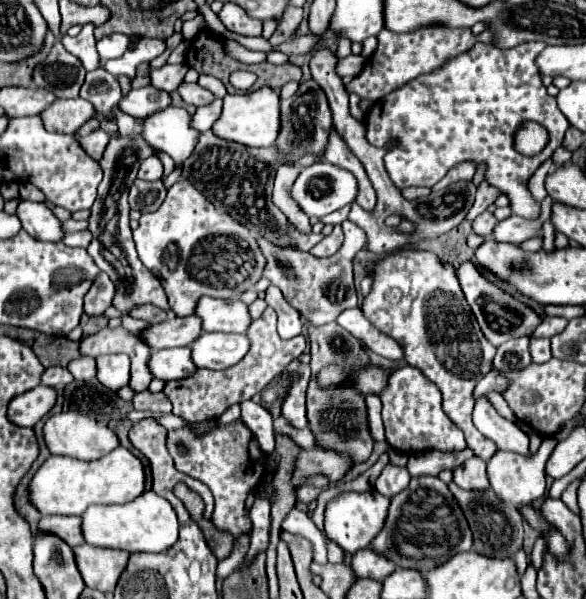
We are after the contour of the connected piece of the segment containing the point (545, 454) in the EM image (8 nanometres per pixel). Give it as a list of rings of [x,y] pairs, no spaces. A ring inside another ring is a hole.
[[[552,436],[544,438],[538,451],[530,457],[522,457],[518,453],[510,453],[510,451],[494,453],[494,457],[488,461],[490,487],[498,493],[498,497],[502,497],[502,501],[506,501],[514,507],[522,507],[530,501],[544,497],[546,495],[546,473],[544,473],[544,469],[557,443],[557,440]]]

